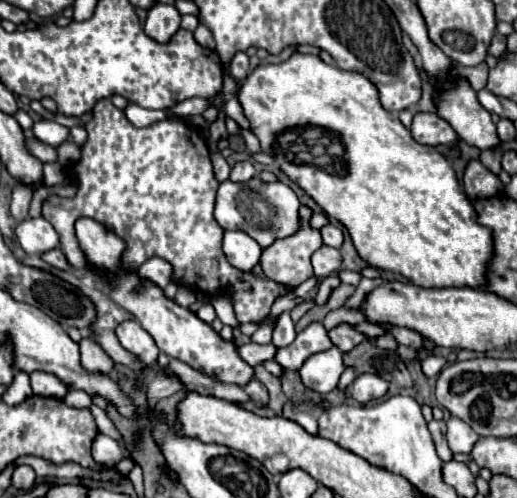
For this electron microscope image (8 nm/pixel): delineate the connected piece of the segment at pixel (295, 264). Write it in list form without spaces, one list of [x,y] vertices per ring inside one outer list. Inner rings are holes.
[[[301,207],[301,229],[285,239],[277,239],[271,247],[263,249],[261,255],[261,267],[263,273],[283,285],[297,287],[305,279],[313,277],[313,267],[311,267],[311,255],[323,245],[319,241],[321,233],[317,229],[309,227],[309,217],[311,209]]]

